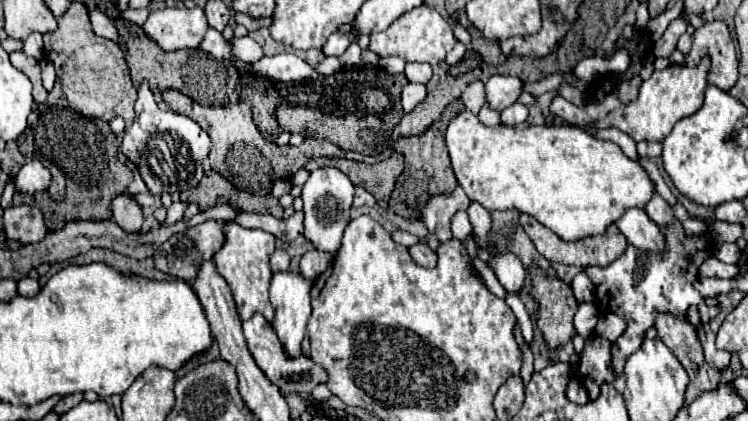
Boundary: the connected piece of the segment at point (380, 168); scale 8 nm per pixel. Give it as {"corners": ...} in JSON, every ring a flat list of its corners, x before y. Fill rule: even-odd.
{"corners":[[392,154,390,158,376,162,372,166,362,164,362,162,354,162,354,160,338,160,338,158,314,158,310,160,304,168,306,170,316,170,322,166,334,166,340,172,344,172,354,186,362,186,364,190,368,190,376,202,386,208,390,194,394,190,396,178,402,174,404,170,404,156,402,154]]}

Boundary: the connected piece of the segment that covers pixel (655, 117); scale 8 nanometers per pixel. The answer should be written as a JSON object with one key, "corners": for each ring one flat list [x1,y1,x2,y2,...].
{"corners":[[702,58,700,64,692,68,670,64,664,70,654,70,654,74,646,82,642,82,638,98,628,106,622,104,614,94,606,96,606,100,600,104,586,104,586,106,576,106,564,100,562,96,556,96,550,102,550,112,560,116,564,122,572,126,588,126,588,124,596,124,596,128,614,126,632,136,636,142,640,140,662,142,678,120,694,114,702,106,704,90,708,86,706,82,708,72,710,72,710,58]]}

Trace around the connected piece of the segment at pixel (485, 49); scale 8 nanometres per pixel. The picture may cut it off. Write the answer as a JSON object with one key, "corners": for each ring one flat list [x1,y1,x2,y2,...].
{"corners":[[464,12,458,14,458,22,470,32,470,36,472,36,472,48,484,58,486,64,490,64,490,66,498,66,498,64,502,64,502,62,506,60,506,56,500,52,498,42,492,42,492,40,484,38,482,32,476,30,476,28,472,26,472,22,466,18]]}

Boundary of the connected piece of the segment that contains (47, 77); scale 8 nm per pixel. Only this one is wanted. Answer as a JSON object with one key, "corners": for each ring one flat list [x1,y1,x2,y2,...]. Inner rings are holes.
{"corners":[[42,60,40,66,42,66,42,82,44,82,44,88,50,92,54,88,54,82,56,82,54,64,50,60]]}

